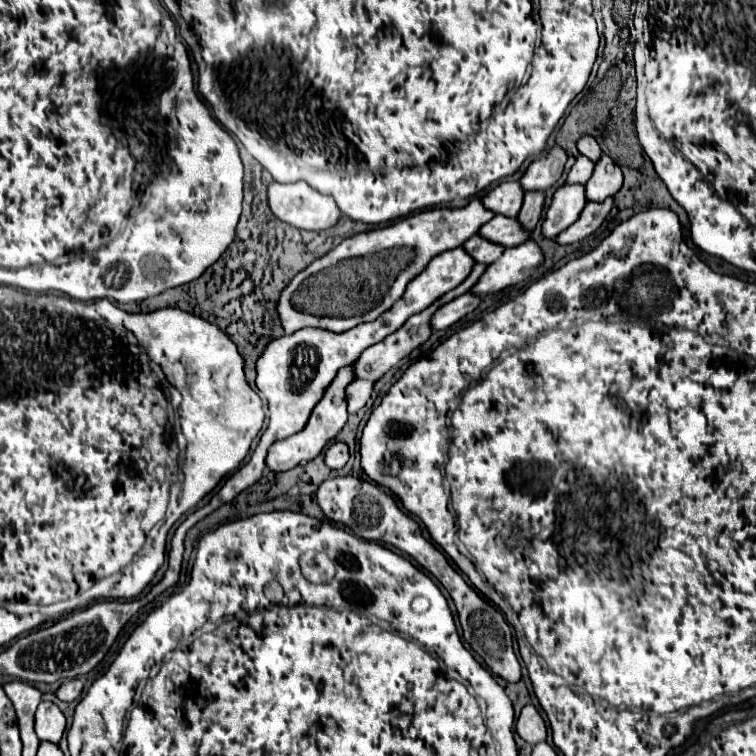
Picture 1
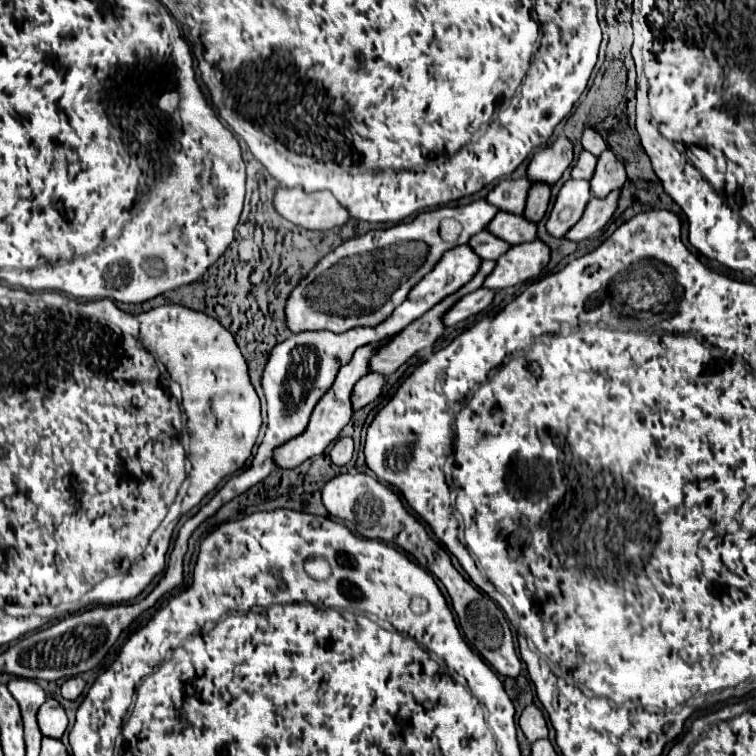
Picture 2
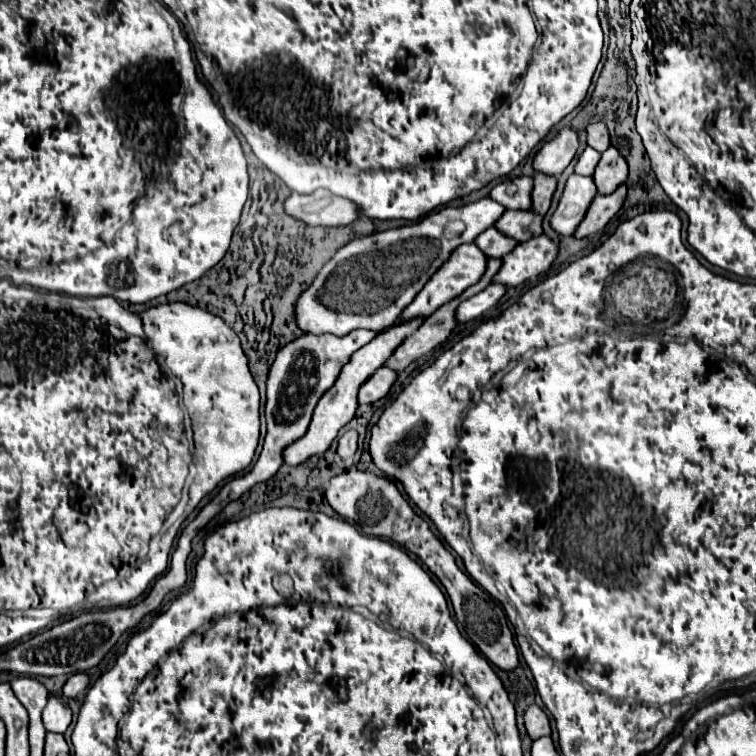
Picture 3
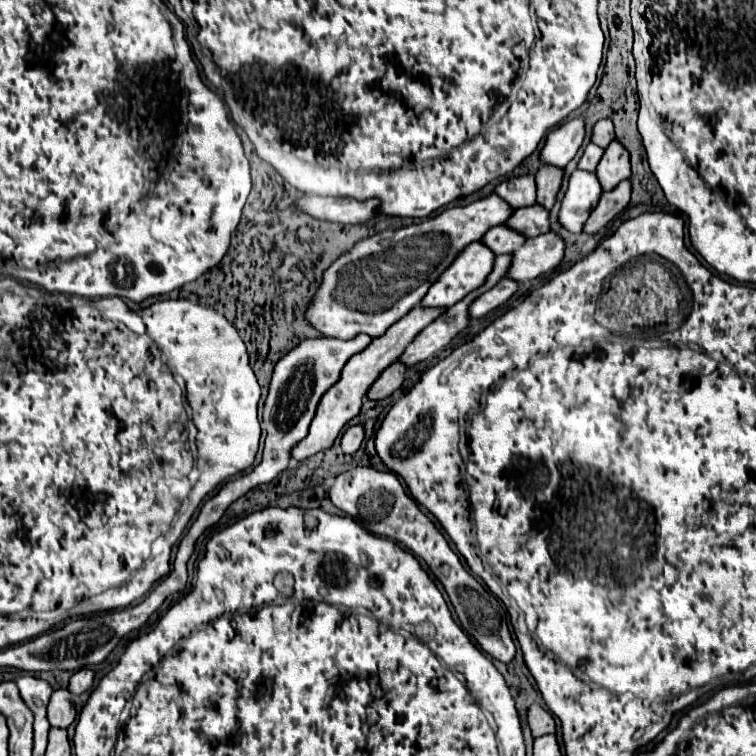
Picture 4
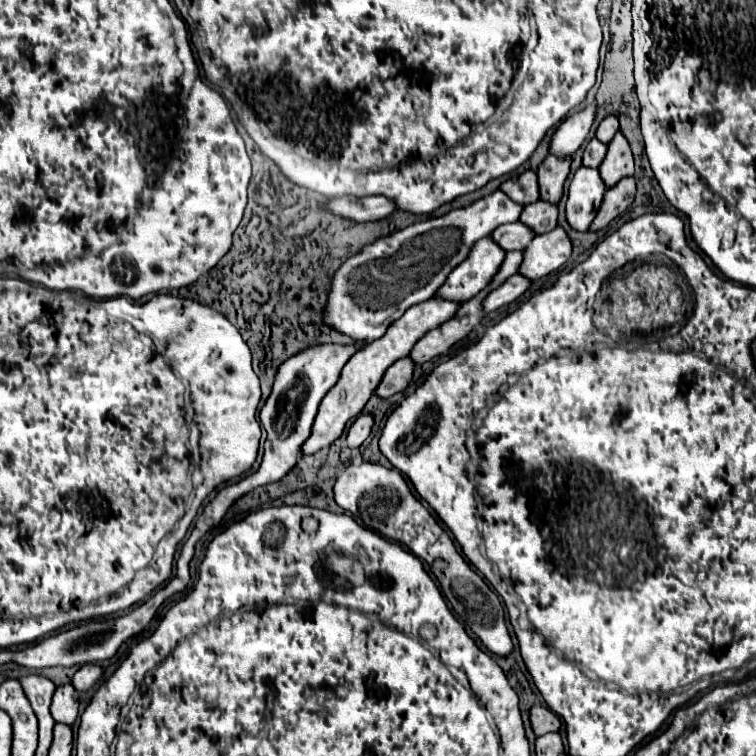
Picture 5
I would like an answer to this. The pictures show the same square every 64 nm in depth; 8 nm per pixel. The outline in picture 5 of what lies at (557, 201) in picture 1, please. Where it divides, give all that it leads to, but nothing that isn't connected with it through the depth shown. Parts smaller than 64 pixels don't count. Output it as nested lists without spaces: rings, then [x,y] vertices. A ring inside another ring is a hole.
[[[582,166],[576,170],[566,202],[566,218],[574,230],[590,230],[590,222],[594,220],[606,190],[608,186],[596,168]]]

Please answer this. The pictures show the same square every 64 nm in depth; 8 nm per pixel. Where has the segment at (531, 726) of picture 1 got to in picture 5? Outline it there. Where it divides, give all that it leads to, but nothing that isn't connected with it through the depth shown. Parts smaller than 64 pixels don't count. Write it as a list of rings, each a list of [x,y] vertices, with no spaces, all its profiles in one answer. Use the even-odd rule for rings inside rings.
[[[534,704],[530,710],[530,722],[532,722],[532,730],[536,736],[544,736],[548,732],[558,732],[562,722],[560,718],[546,706]]]

